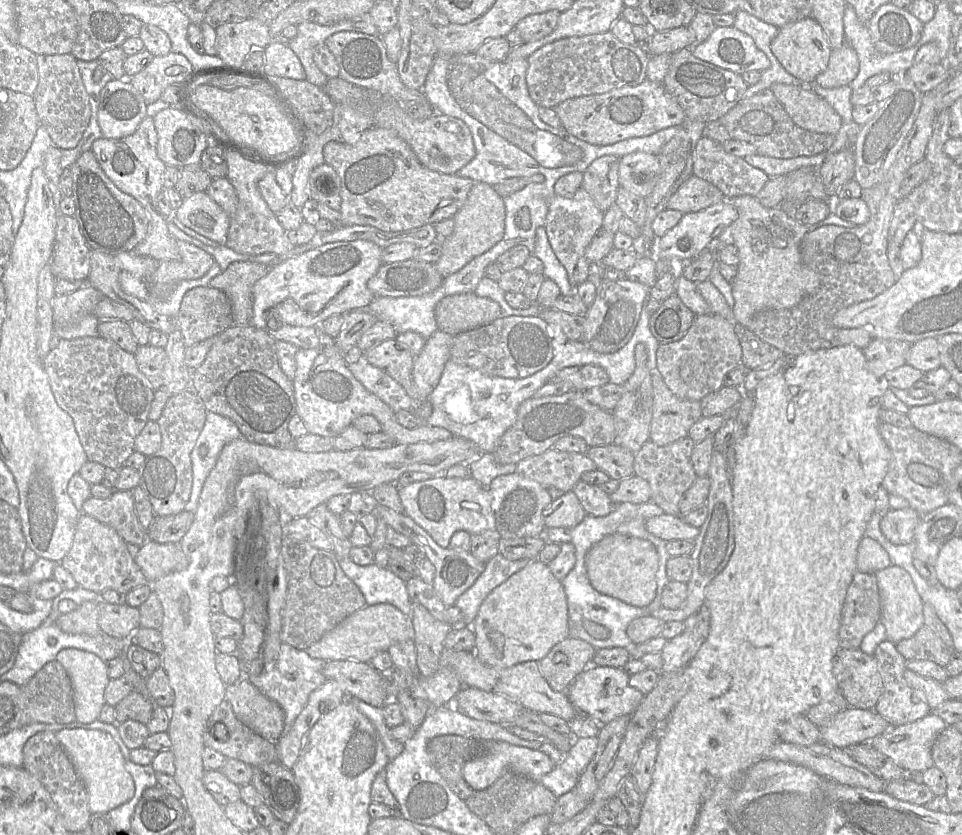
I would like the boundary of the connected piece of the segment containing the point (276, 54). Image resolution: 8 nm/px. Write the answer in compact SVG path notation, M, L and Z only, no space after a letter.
M275 39L265 48L264 54L264 71L270 76L294 80L306 79L306 73L300 60L288 46L287 42L282 41L282 39Z

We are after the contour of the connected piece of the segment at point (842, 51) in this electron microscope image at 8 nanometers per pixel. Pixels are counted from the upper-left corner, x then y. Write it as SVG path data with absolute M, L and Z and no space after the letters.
M844 44L839 49L832 49L826 70L815 81L823 88L837 88L849 85L859 72L859 59L856 51Z

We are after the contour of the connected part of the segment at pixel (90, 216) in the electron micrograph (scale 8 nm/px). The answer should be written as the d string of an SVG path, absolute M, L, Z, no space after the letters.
M92 150L84 152L69 167L73 177L74 217L90 249L111 256L133 252L148 232L148 218L140 202L115 186L102 170Z

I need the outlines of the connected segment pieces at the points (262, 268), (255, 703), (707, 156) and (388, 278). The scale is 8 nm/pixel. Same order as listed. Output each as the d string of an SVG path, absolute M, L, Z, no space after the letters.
M235 261L210 281L209 286L222 290L227 295L236 325L250 324L253 316L253 286L273 266L250 261Z
M247 678L226 687L225 699L232 705L236 717L263 738L277 742L284 729L284 712Z
M705 135L694 150L692 174L719 188L728 199L741 195L756 196L770 179L764 171L753 167L742 157L727 153L721 143Z
M412 258L382 264L367 287L375 297L420 296L437 289L443 279L434 263Z

